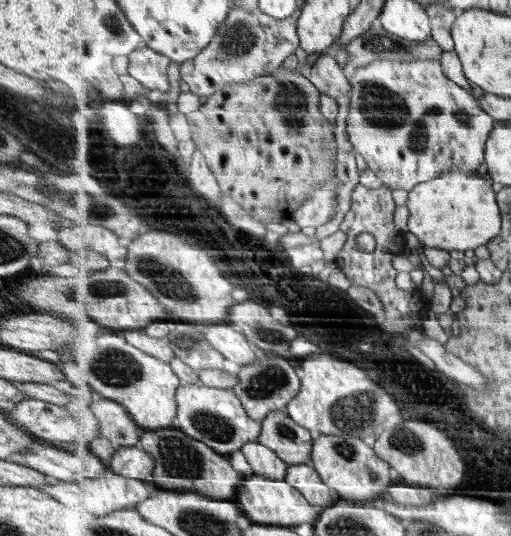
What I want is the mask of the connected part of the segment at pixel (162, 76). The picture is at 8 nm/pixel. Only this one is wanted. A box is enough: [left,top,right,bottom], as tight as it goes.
[128,45,172,93]

